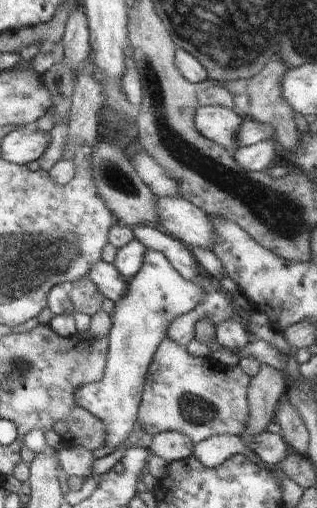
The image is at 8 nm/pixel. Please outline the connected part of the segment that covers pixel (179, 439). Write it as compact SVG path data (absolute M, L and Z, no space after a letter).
M164 431L155 434L147 450L150 455L158 455L169 464L189 457L194 450L194 443L189 436L176 431Z

